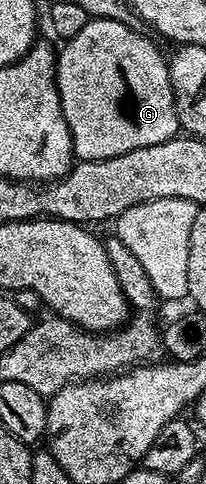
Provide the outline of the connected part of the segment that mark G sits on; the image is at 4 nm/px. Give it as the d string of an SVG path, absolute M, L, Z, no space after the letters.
M89 19L88 24L78 33L78 37L67 40L61 46L64 48L59 48L56 56L56 88L60 94L60 111L66 117L66 125L70 129L70 137L72 138L72 149L77 160L109 159L110 157L118 157L122 153L130 153L134 149L146 149L150 145L158 145L177 138L178 132L181 130L180 122L176 116L174 93L168 76L166 55L164 59L163 53L146 36L139 35L140 33L137 28L127 27L124 23L118 21Z

